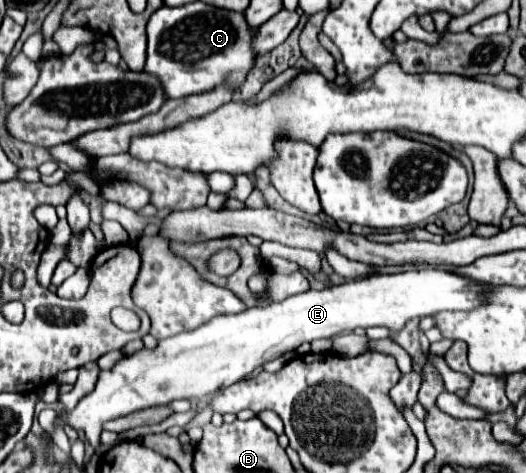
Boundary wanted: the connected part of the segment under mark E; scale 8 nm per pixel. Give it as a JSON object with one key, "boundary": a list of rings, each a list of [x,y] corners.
{"boundary":[[[427,267],[427,269],[397,273],[397,275],[373,275],[365,279],[353,279],[343,285],[325,287],[321,291],[311,289],[311,291],[293,295],[281,303],[273,303],[269,307],[245,309],[237,315],[217,315],[193,331],[185,331],[181,335],[159,341],[159,345],[153,351],[145,353],[145,349],[141,349],[139,353],[127,355],[125,359],[121,359],[111,371],[101,371],[95,391],[83,397],[71,413],[59,415],[55,425],[61,427],[63,423],[69,423],[77,431],[85,431],[87,437],[91,437],[91,445],[97,449],[101,445],[99,435],[101,435],[101,425],[105,421],[117,419],[121,415],[127,415],[127,413],[133,413],[145,407],[169,405],[175,399],[203,397],[203,395],[221,391],[223,387],[229,387],[241,381],[243,377],[253,373],[263,363],[273,361],[287,351],[295,351],[301,343],[311,343],[315,339],[331,339],[339,333],[349,333],[357,327],[375,327],[375,325],[387,327],[393,335],[393,333],[399,333],[411,319],[423,319],[427,315],[435,315],[441,311],[473,311],[485,303],[487,303],[485,283],[455,275],[451,271]]]}

